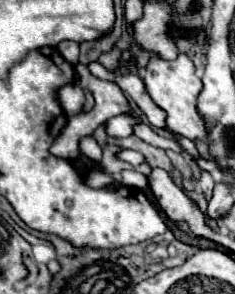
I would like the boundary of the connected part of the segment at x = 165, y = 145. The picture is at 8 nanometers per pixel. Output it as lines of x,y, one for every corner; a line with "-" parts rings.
138,123
134,127
134,135
138,135
142,141
150,143
150,145
156,145
156,147
162,147
162,149
170,149
170,151
180,151
180,145
166,139
166,137
160,137
148,123

